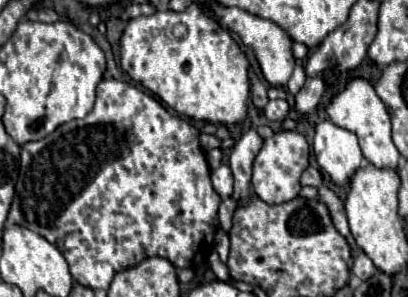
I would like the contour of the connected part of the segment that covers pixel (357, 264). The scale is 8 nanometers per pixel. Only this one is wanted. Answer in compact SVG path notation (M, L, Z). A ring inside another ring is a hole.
M360 252L356 258L354 258L354 266L352 266L352 274L360 280L368 280L372 274L376 274L376 266L372 264L372 260Z

